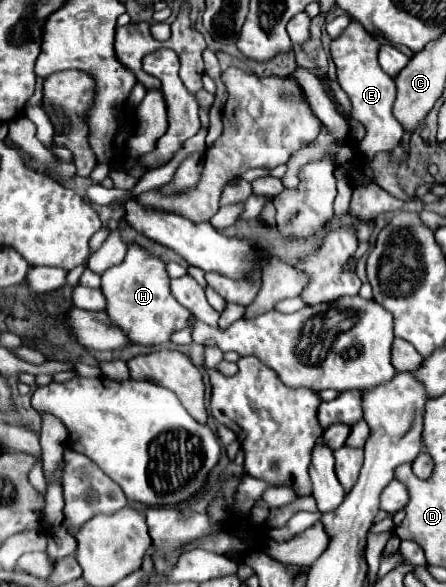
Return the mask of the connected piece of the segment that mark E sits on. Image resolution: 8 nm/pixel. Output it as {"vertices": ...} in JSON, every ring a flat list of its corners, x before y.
{"vertices":[[355,22,349,24,341,38,331,42,331,58,337,66,337,82,351,100,351,118,365,126,365,138,359,142,359,150,369,160,381,150,397,148,403,136,403,128,391,112,395,102,395,82,381,70,377,62,379,46,381,44]]}

